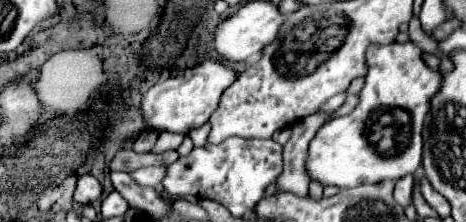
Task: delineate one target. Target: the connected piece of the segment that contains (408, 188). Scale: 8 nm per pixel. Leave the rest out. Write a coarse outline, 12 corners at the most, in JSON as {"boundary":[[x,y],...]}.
{"boundary":[[414,176],[398,178],[394,200],[408,206],[412,200]]}

